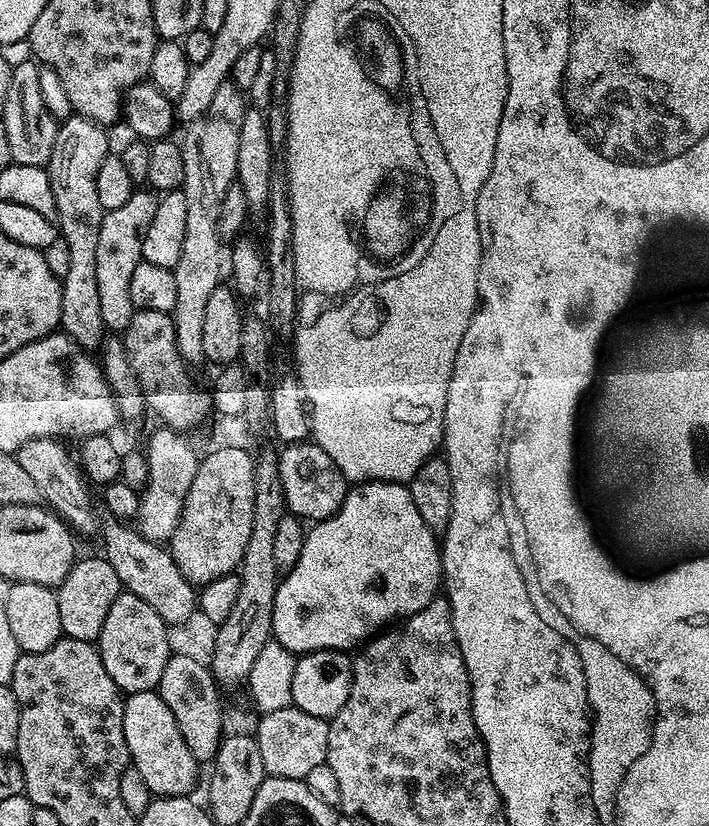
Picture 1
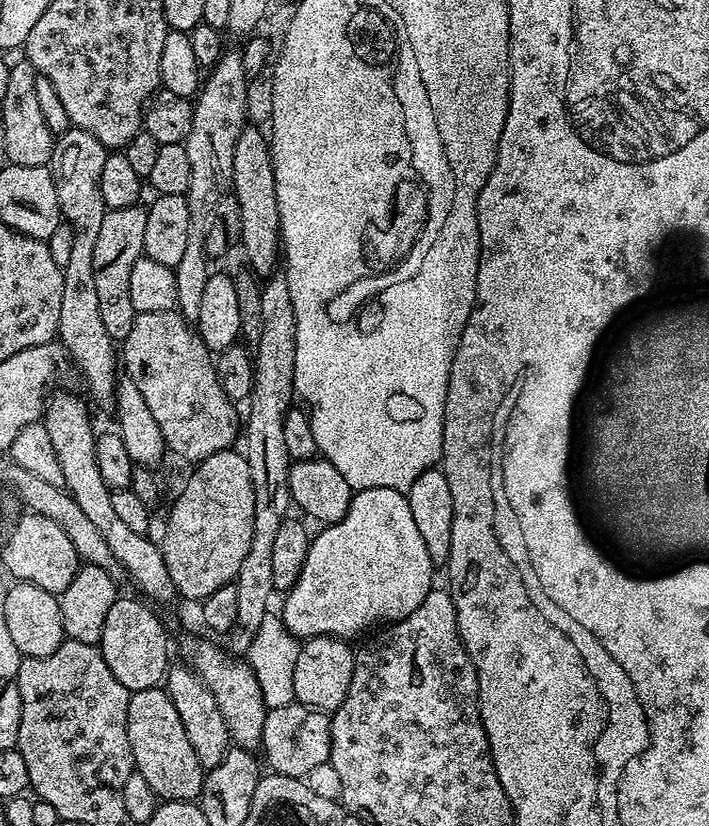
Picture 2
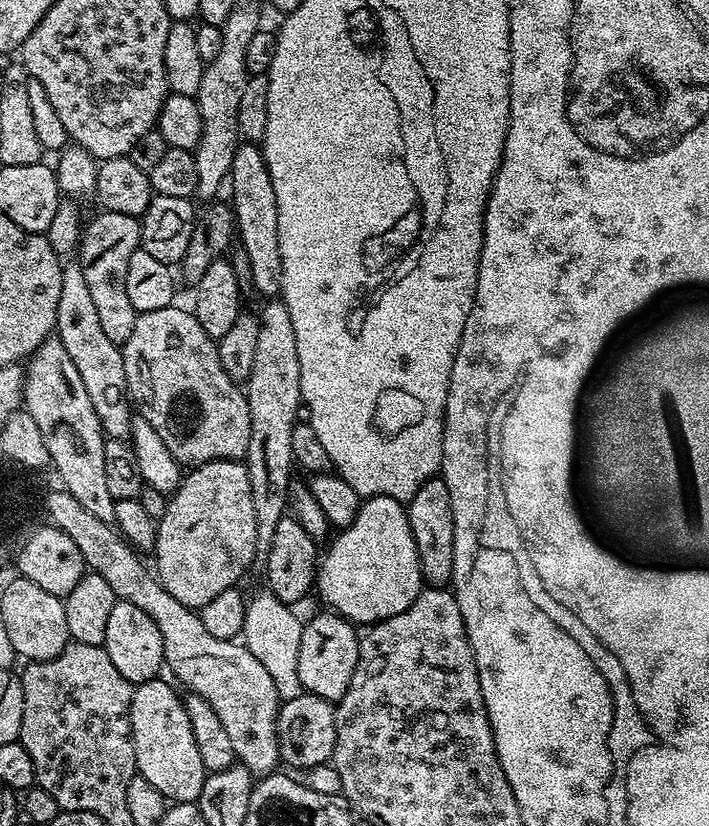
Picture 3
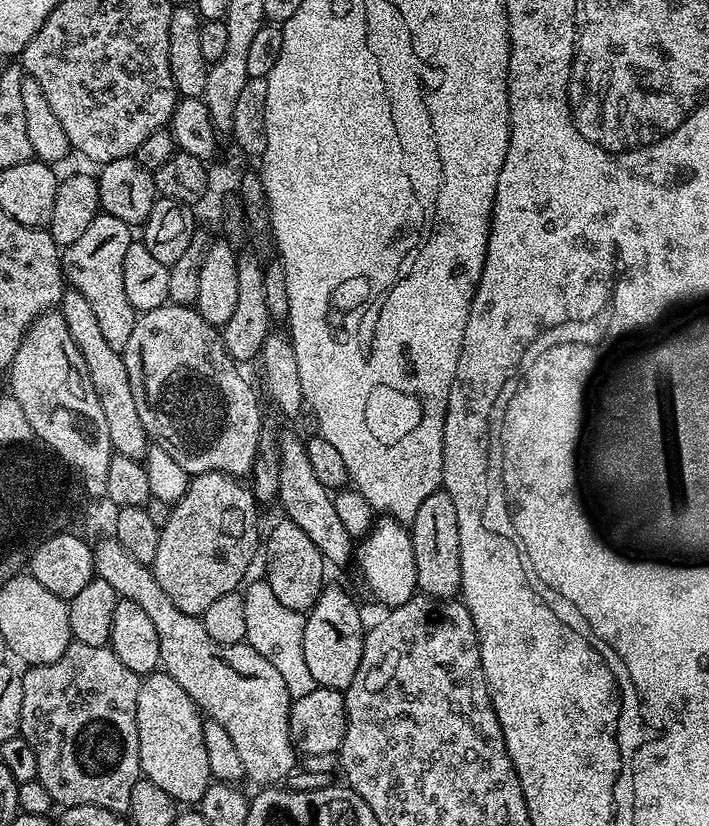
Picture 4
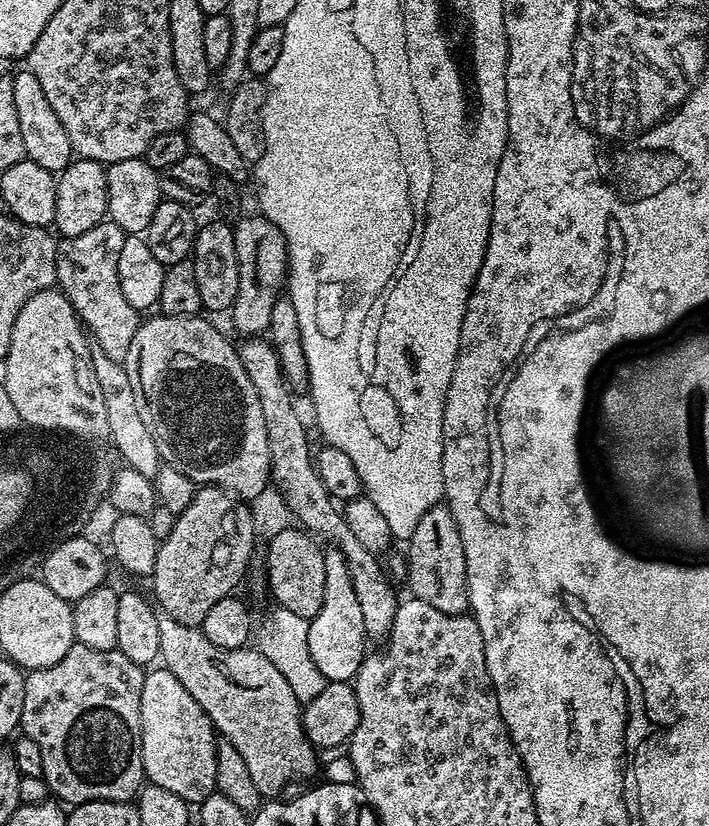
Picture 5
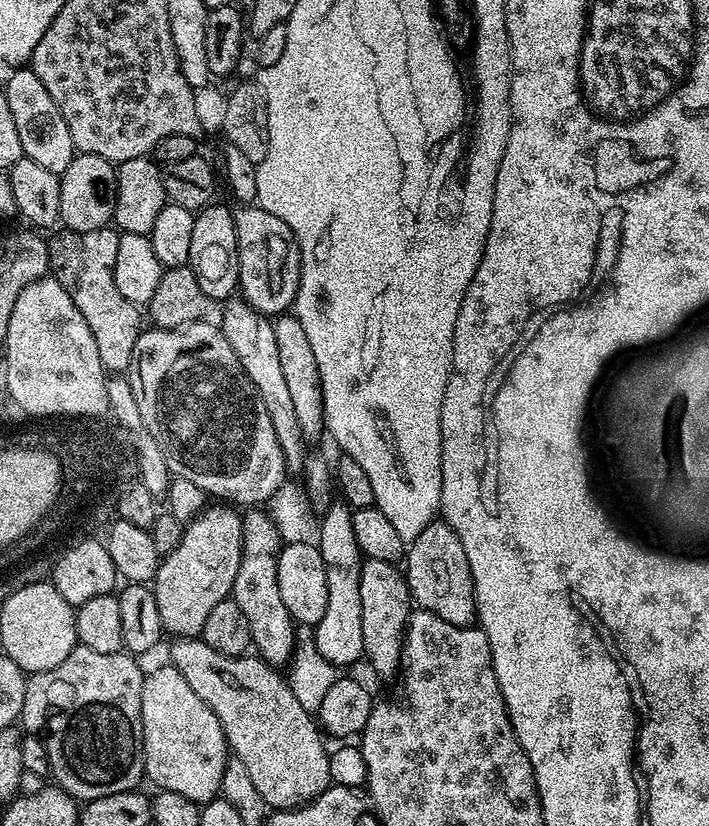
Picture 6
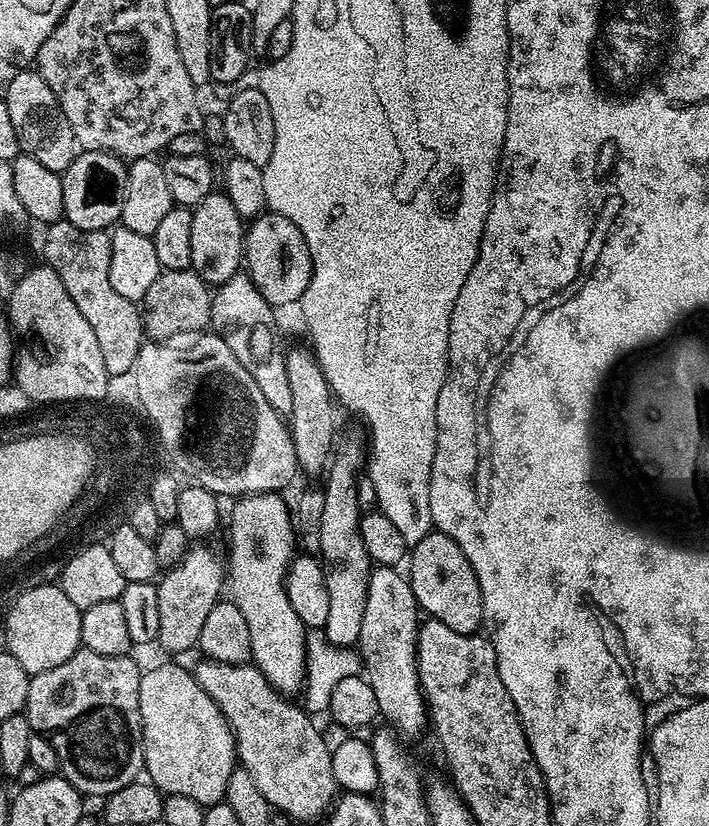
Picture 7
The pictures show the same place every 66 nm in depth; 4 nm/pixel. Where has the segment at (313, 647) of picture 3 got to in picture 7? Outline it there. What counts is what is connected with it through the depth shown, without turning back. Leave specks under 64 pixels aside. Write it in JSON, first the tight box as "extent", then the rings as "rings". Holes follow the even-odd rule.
{"extent":[318,444,374,649],"rings":[[[342,444],[335,449],[326,469],[326,479],[322,484],[325,506],[318,523],[321,552],[319,555],[323,560],[326,591],[329,595],[329,609],[323,628],[325,638],[338,647],[351,649],[360,638],[362,614],[366,611],[366,590],[374,565],[366,554],[366,546],[362,546],[360,533],[362,513],[358,506],[356,485],[366,464],[366,452],[363,447],[360,449],[356,444]]]}

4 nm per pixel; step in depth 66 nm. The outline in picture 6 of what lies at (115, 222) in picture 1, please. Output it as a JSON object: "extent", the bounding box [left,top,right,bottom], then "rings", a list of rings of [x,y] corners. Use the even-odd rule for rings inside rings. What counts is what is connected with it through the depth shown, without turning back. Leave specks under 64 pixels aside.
{"extent":[48,226,142,373],"rings":[[[109,226],[85,232],[60,230],[56,234],[56,237],[48,240],[51,275],[62,282],[62,290],[70,294],[82,318],[86,318],[86,326],[90,326],[90,334],[94,334],[98,358],[102,358],[105,373],[127,373],[134,354],[134,342],[138,342],[142,325],[141,309],[134,302],[122,298],[118,286],[114,286],[114,258],[118,258],[120,232]]]}

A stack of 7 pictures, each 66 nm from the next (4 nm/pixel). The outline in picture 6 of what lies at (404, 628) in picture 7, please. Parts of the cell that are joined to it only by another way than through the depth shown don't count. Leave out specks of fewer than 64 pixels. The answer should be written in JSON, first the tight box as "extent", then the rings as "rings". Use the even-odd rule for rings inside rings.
{"extent":[358,559,414,676],"rings":[[[365,559],[360,565],[358,591],[362,597],[363,659],[380,676],[392,676],[401,671],[400,659],[404,653],[404,627],[414,608],[408,581],[396,564]]]}

